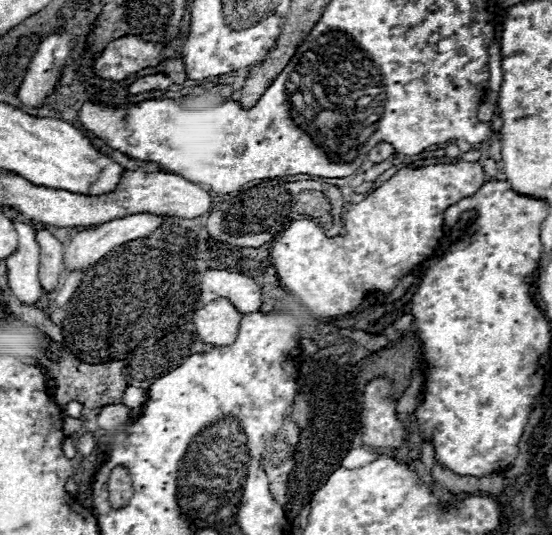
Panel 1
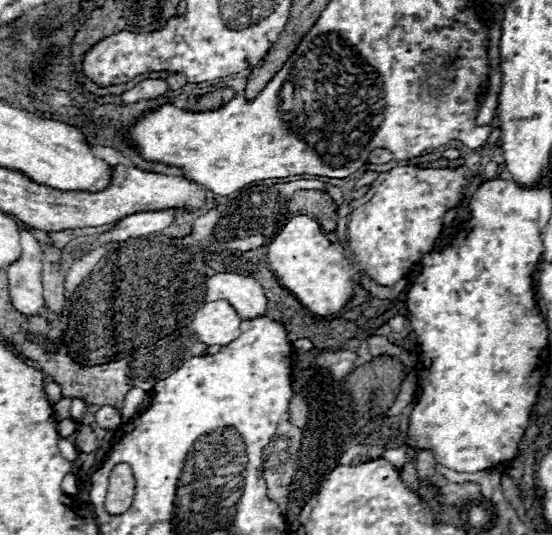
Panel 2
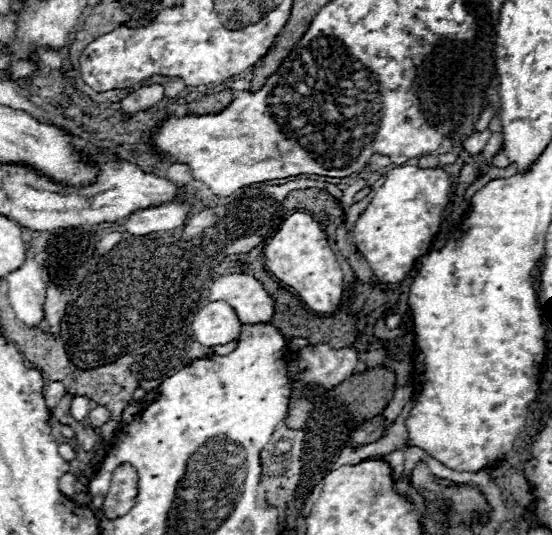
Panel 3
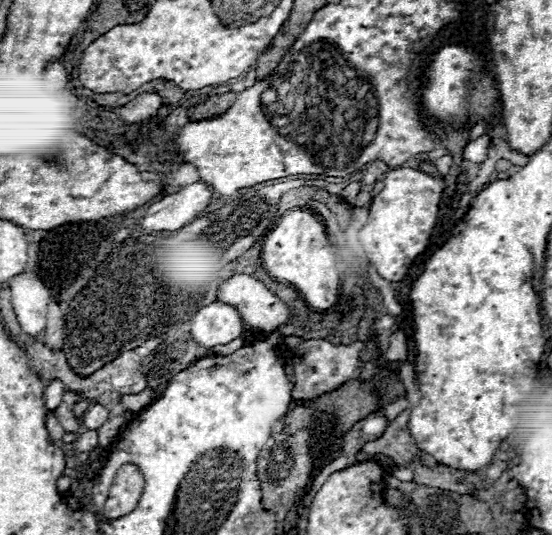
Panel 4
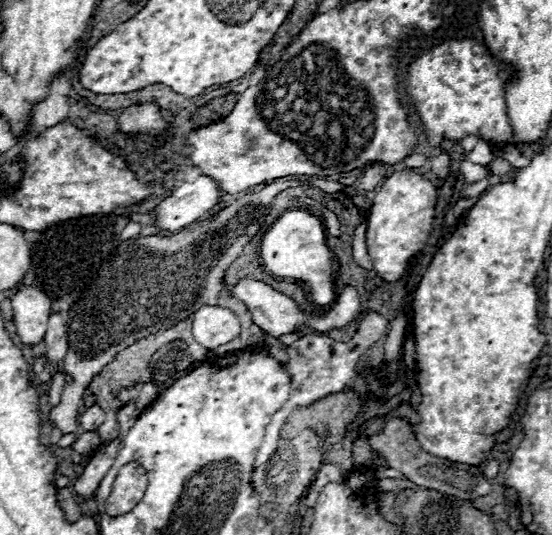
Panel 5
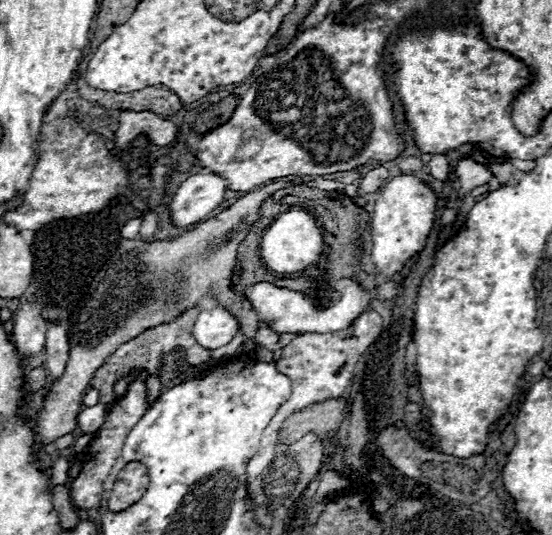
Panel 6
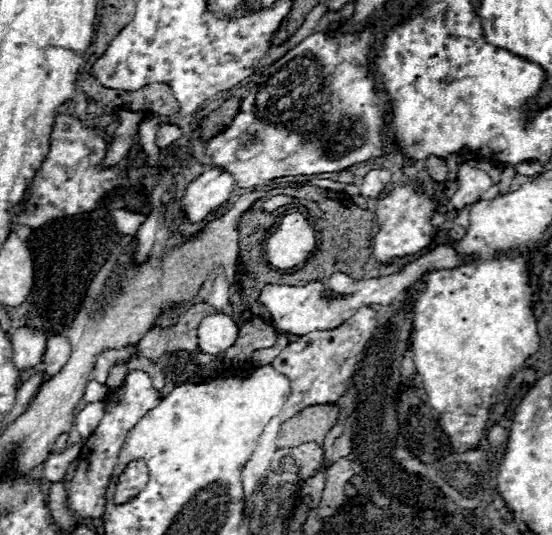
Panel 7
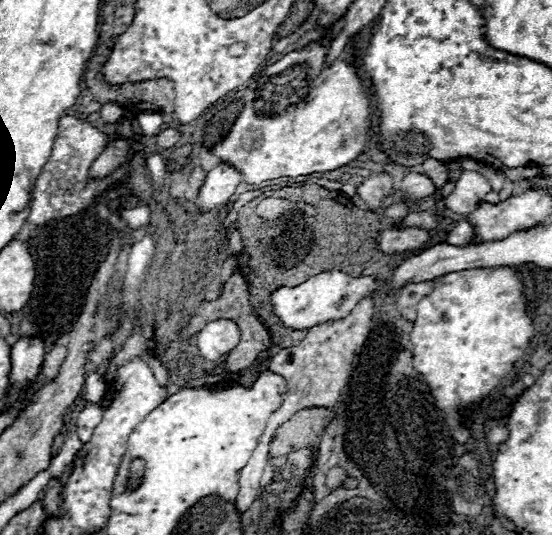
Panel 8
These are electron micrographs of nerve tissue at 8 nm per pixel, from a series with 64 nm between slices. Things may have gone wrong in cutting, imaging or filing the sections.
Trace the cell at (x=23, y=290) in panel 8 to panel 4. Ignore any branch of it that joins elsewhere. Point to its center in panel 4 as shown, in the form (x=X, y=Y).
(x=1, y=252)

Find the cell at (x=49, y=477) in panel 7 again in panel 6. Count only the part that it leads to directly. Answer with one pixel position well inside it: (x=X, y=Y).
(x=58, y=471)

